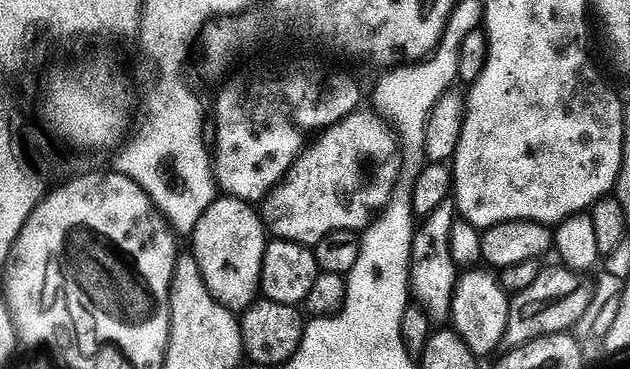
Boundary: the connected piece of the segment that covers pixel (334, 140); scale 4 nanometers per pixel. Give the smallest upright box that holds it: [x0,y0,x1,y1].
[263,112,399,246]

